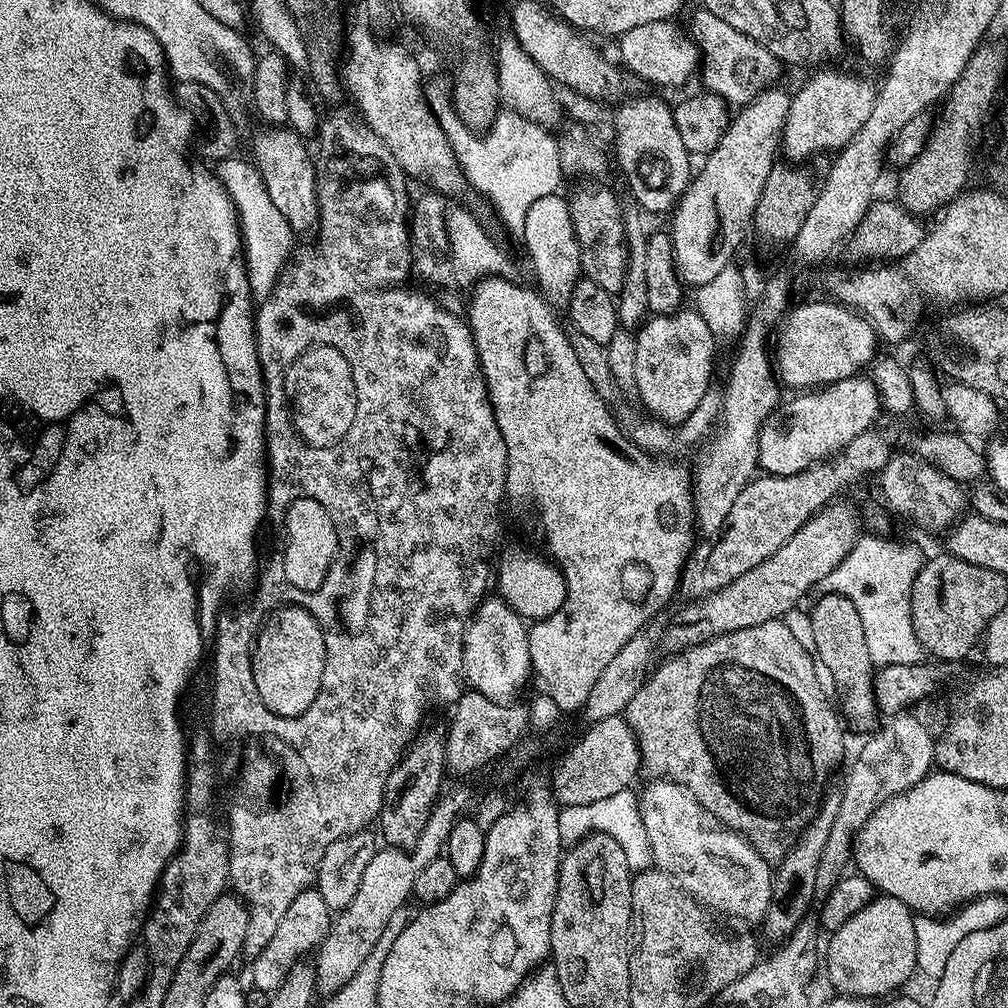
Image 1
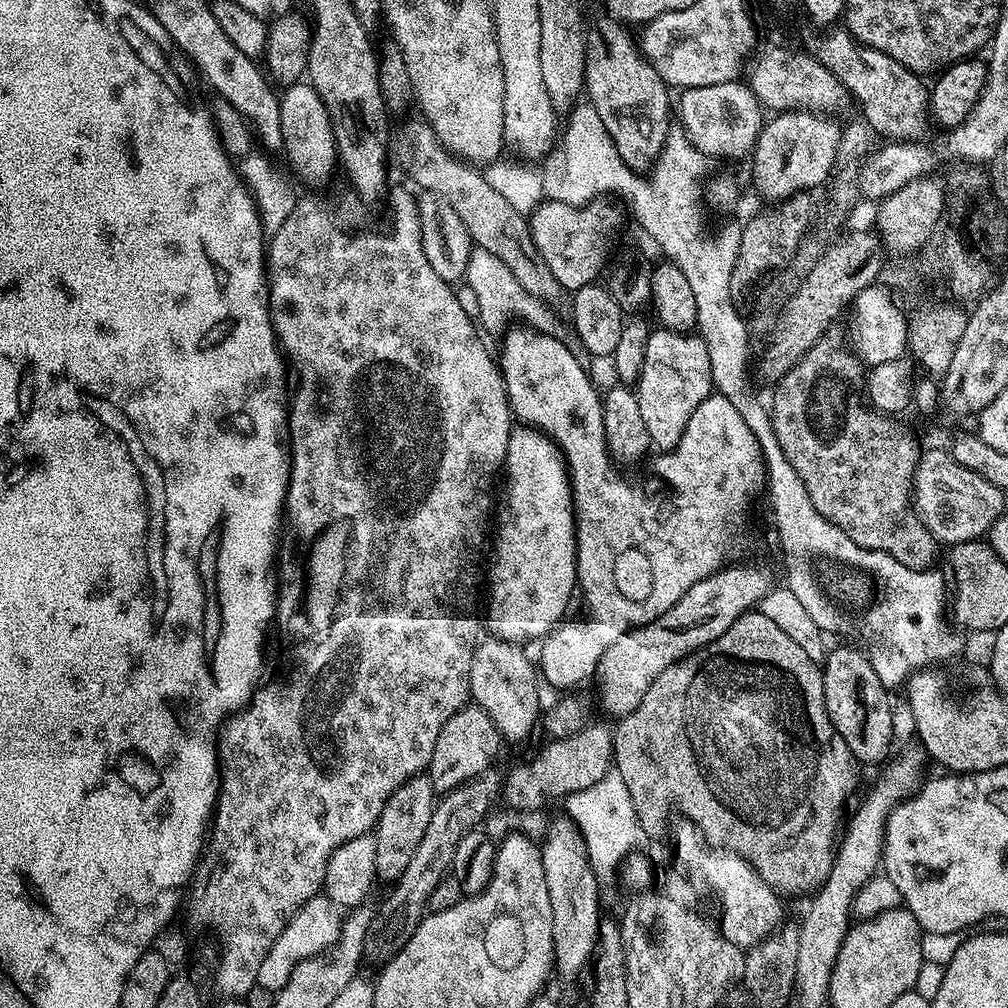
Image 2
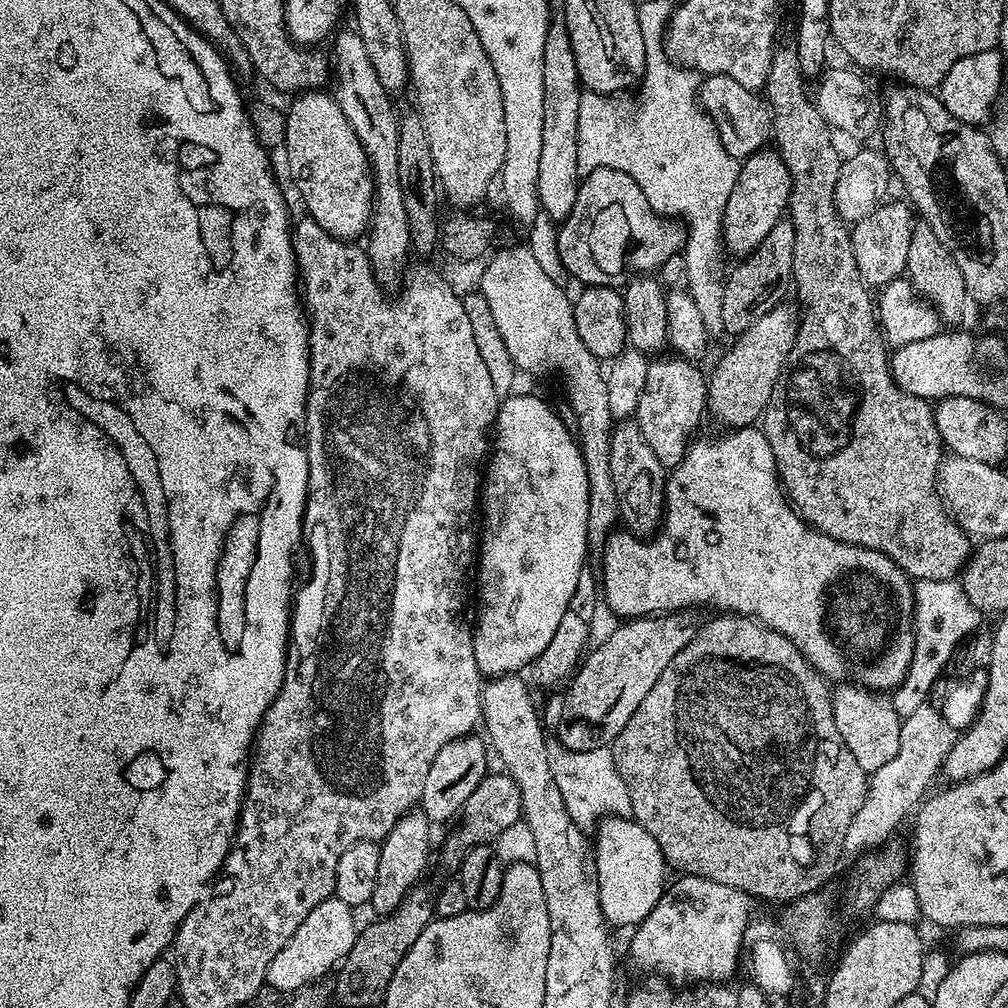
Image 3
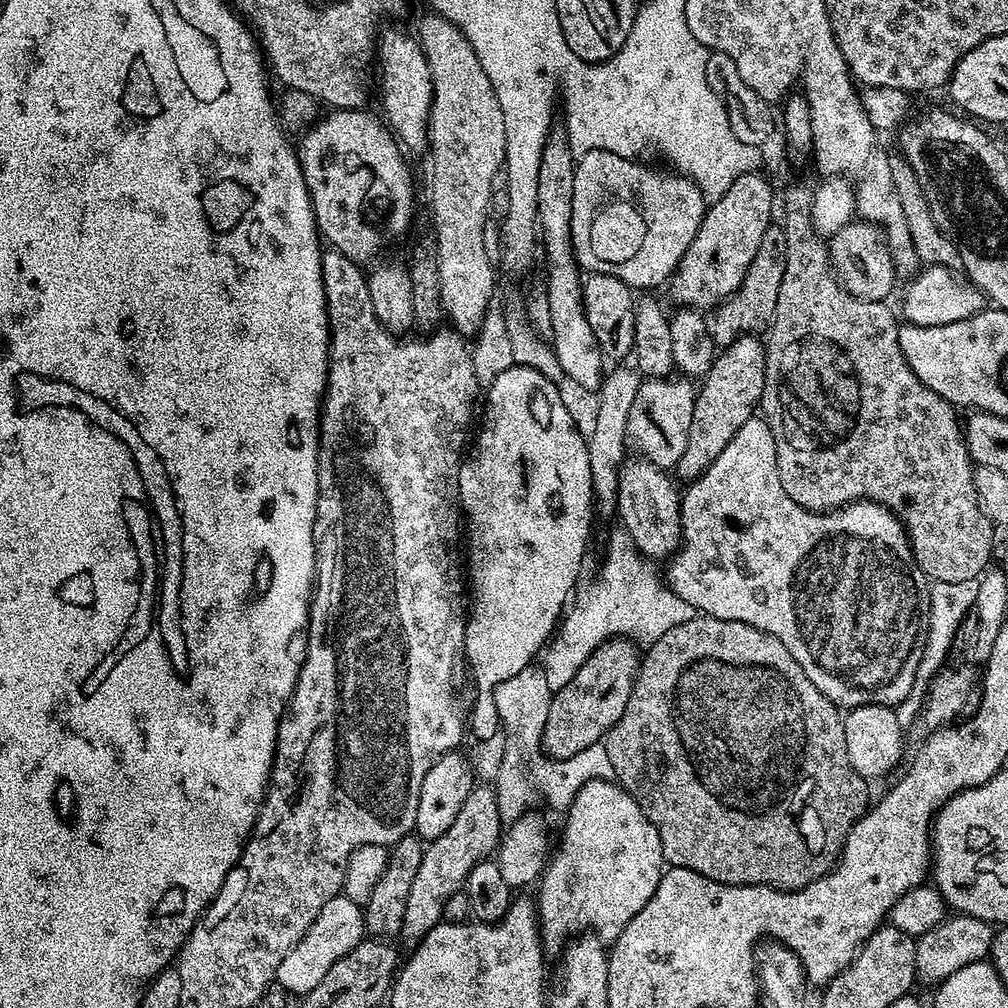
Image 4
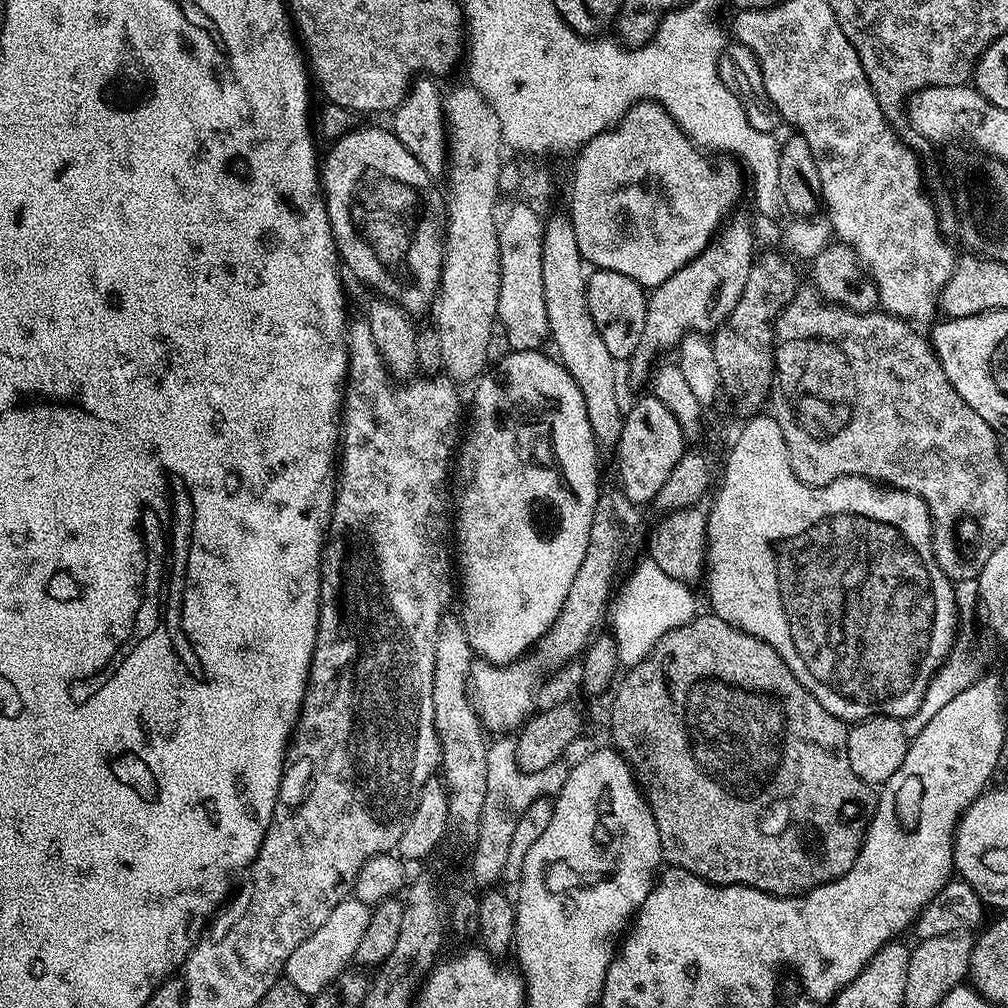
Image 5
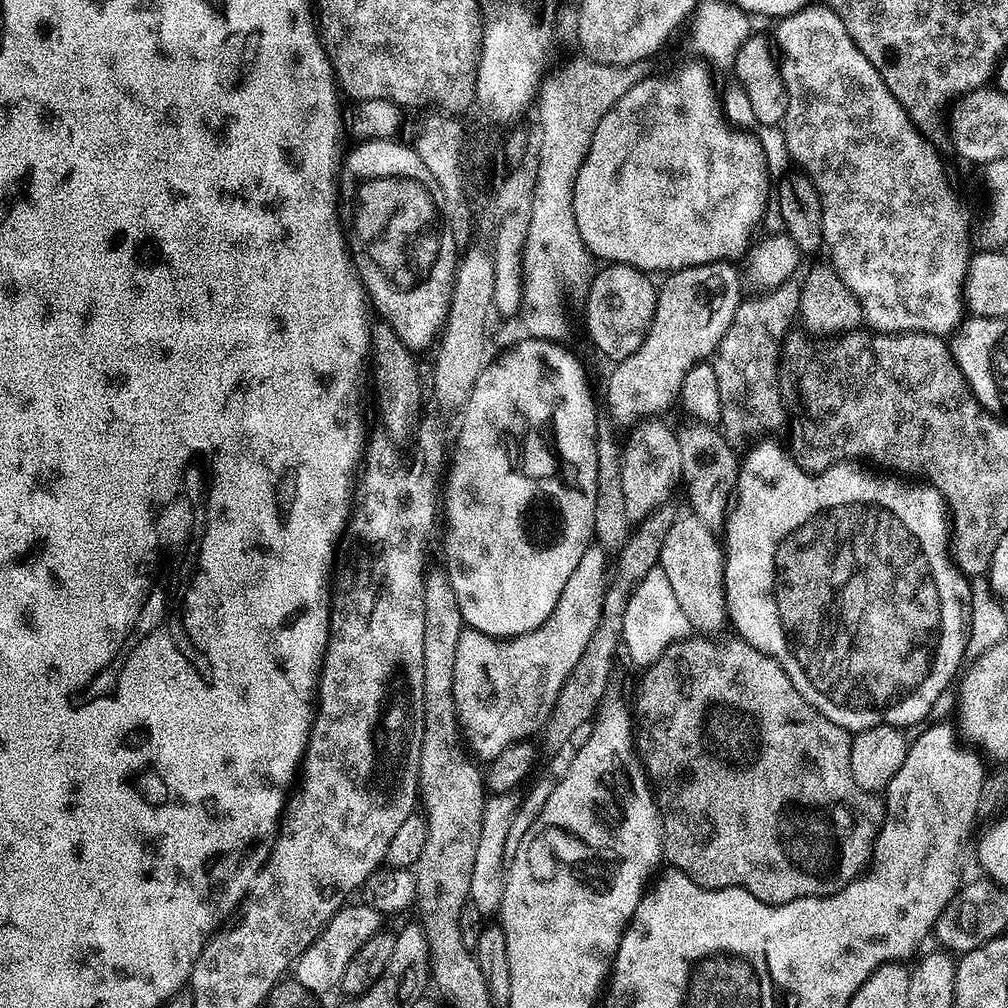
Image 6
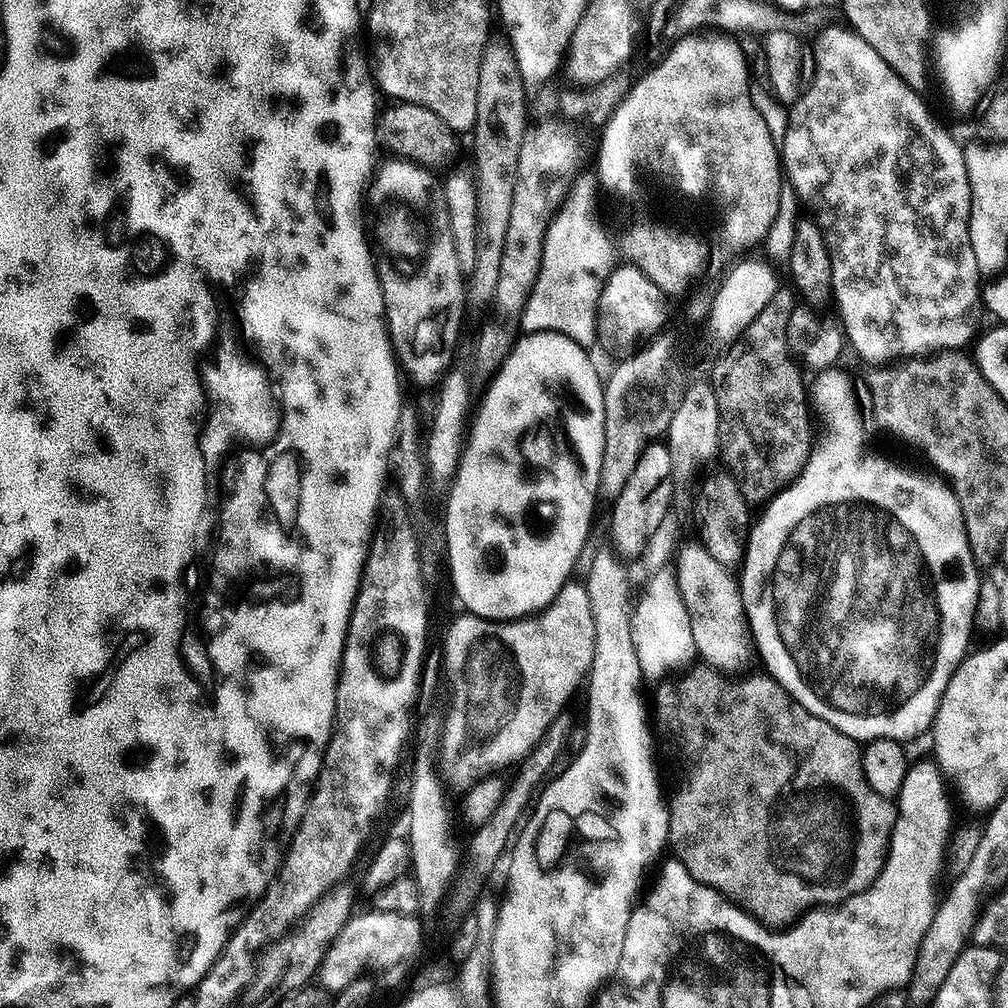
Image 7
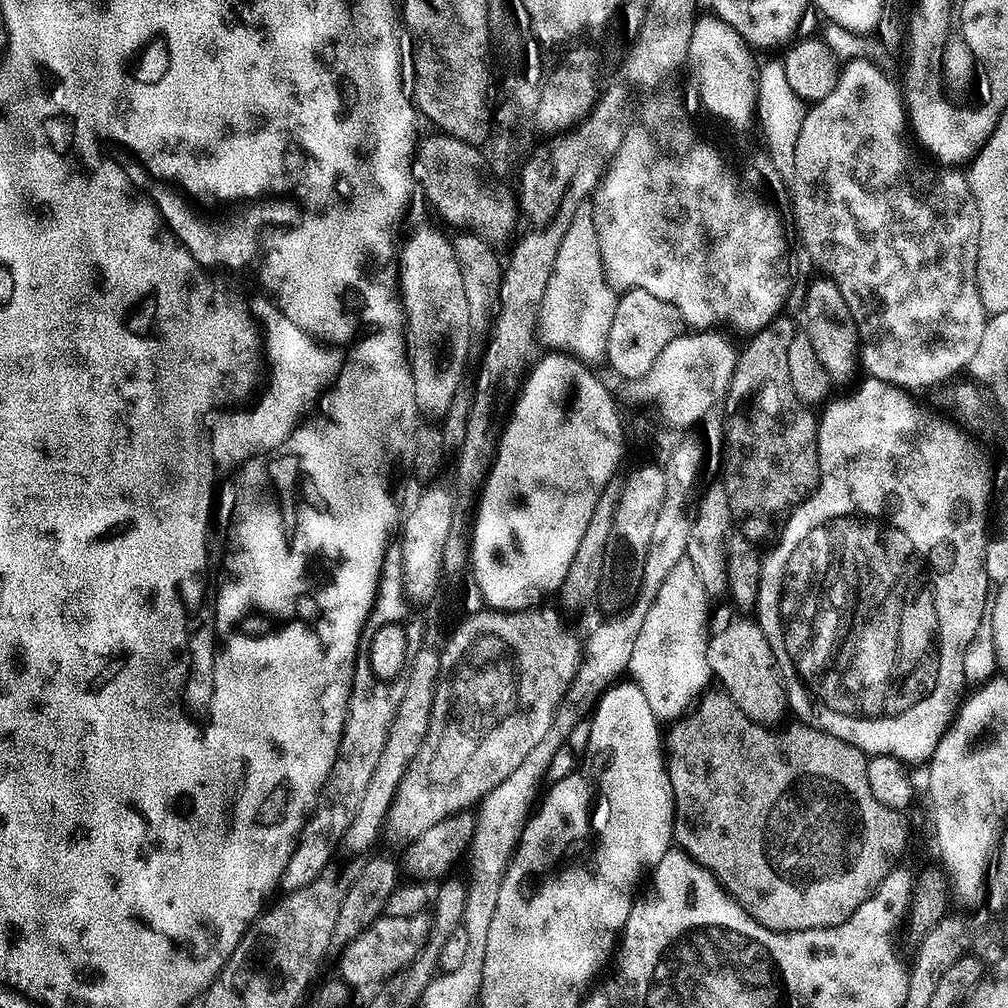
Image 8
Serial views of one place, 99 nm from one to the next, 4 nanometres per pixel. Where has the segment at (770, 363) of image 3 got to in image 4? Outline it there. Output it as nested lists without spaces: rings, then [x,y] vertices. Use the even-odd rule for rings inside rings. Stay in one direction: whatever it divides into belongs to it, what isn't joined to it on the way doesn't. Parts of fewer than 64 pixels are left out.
[[[752,334],[739,336],[733,344],[727,345],[717,355],[712,369],[707,376],[703,377],[696,393],[694,402],[694,414],[688,438],[686,440],[686,450],[690,456],[698,460],[706,458],[718,458],[722,450],[742,430],[742,426],[747,420],[753,419],[755,410],[764,399],[764,379],[768,373],[768,353],[763,339]]]

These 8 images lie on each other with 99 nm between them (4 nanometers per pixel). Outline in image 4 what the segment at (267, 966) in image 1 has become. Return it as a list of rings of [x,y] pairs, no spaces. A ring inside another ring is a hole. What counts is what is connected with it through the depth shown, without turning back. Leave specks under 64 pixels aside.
[[[343,894],[330,898],[322,910],[318,910],[318,918],[314,918],[314,926],[306,930],[302,942],[294,946],[282,958],[282,966],[278,966],[275,983],[281,984],[286,990],[290,990],[293,996],[303,998],[304,995],[315,993],[316,988],[330,974],[330,966],[338,962],[338,958],[346,958],[354,946],[365,939],[364,909],[361,905],[350,902],[350,898]]]

